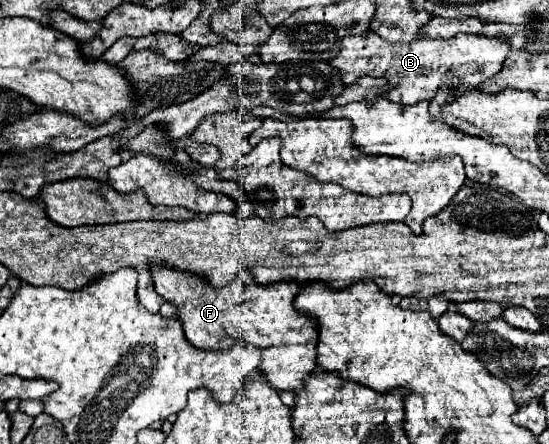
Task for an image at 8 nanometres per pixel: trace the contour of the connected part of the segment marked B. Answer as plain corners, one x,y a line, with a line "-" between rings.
366,30
366,34
358,34
358,38
350,36
342,40
342,50
336,58
332,58
332,66
340,70
342,82
354,82
362,76
372,78
388,78
392,88
386,94
392,102
416,104
420,100
432,100
438,86
444,80
464,80
468,88
478,88
486,78
498,74
506,54
510,52
510,44
504,38
490,38
482,34
456,34
452,38
418,38
414,42
386,42
378,38
374,30

